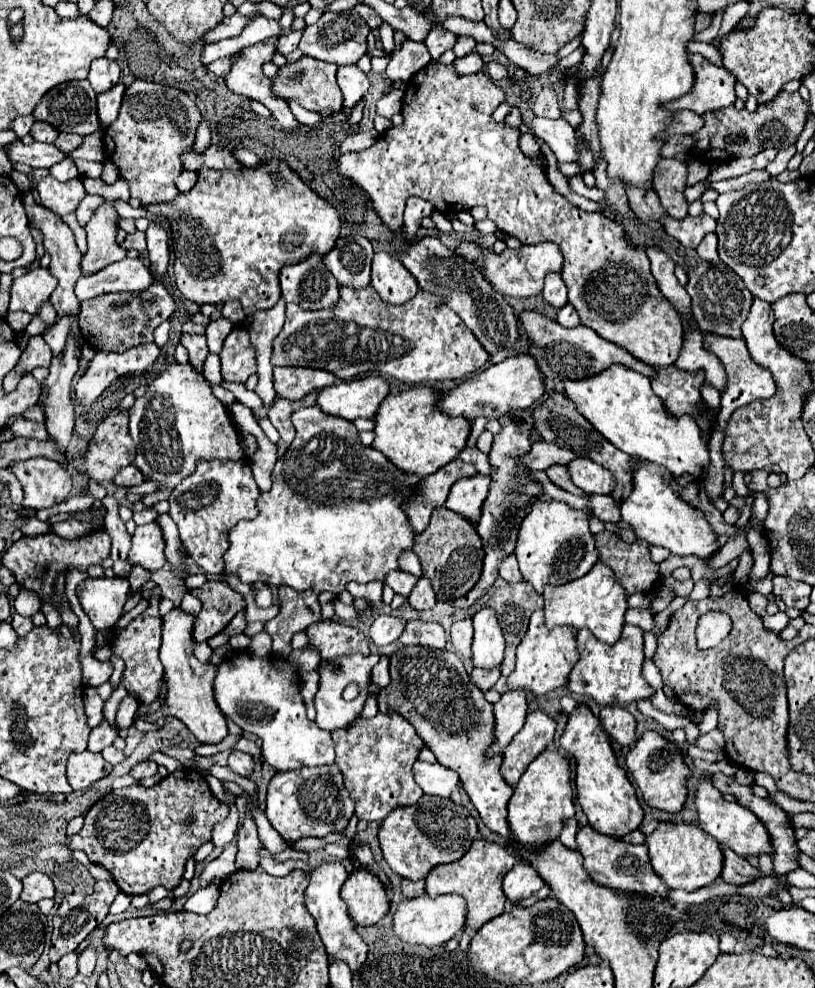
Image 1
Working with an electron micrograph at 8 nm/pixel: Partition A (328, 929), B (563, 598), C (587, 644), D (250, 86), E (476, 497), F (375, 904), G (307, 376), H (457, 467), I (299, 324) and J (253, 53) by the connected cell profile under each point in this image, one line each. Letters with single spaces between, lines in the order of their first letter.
A
B
C
D J
E
F
G
H
I

